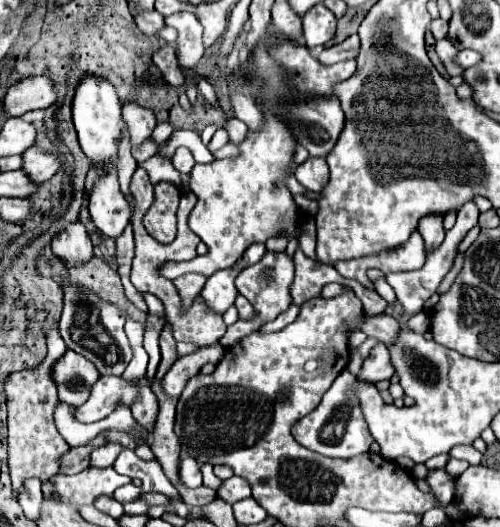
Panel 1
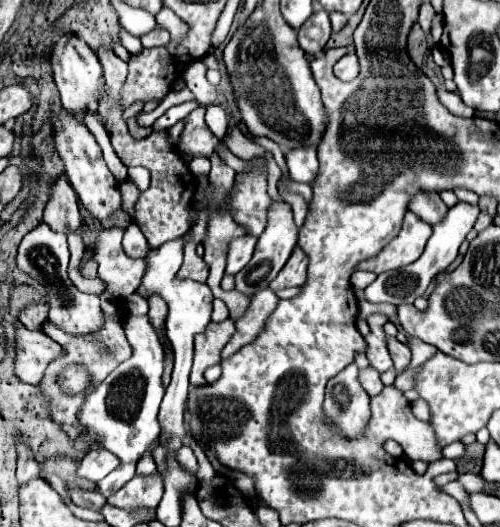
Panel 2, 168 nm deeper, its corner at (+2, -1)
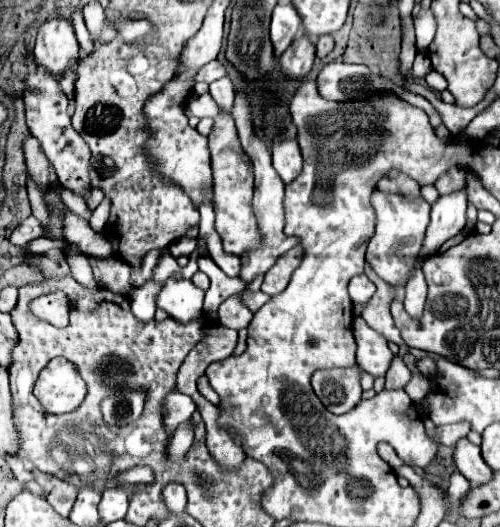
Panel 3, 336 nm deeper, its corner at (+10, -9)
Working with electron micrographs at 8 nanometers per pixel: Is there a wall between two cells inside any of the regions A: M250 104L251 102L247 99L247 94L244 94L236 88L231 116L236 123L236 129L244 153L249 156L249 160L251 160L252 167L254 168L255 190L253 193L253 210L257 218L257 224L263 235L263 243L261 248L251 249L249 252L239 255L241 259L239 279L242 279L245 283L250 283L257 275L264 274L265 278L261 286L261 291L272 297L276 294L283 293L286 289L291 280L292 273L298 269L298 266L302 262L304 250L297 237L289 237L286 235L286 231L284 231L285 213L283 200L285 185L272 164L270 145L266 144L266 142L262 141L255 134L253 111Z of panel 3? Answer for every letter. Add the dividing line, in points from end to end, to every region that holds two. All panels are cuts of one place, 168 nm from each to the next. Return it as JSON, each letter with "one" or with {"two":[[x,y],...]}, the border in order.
{"A":{"two":[[299,244],[288,249],[263,273]]}}

